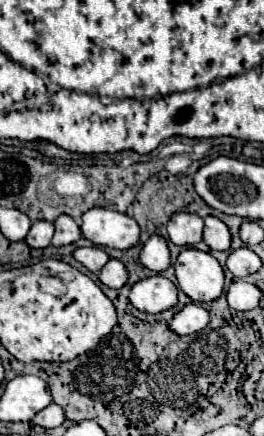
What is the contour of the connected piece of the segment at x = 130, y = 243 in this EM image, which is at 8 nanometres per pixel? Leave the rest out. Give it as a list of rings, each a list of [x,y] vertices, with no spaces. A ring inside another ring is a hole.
[[[95,207],[83,213],[81,233],[95,245],[115,247],[115,249],[129,249],[139,243],[139,225],[133,217]]]

